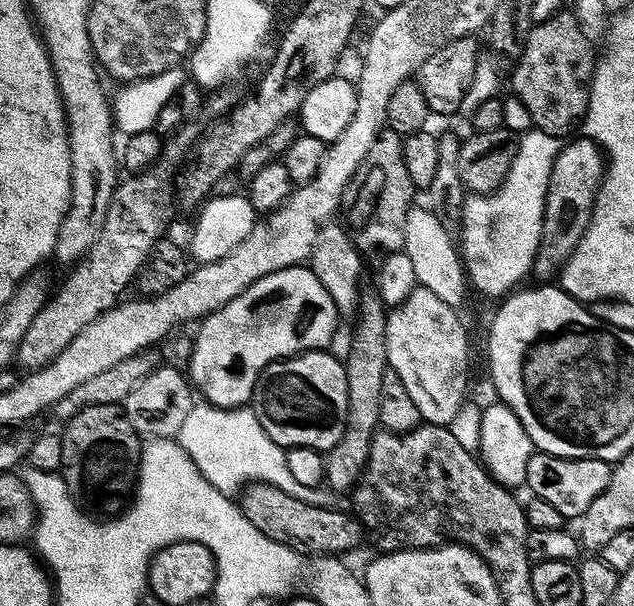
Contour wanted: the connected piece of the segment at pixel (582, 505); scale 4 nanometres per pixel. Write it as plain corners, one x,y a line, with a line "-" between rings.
534,451
527,463
525,485
545,505
565,517
580,519
595,500
604,498
613,469
597,455
558,455

